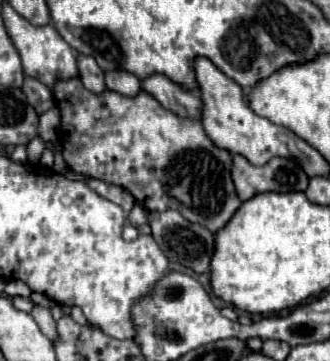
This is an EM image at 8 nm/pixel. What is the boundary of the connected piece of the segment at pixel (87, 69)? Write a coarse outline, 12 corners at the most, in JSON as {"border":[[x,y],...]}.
{"border":[[79,55],[81,83],[95,95],[107,91],[95,59]]}

